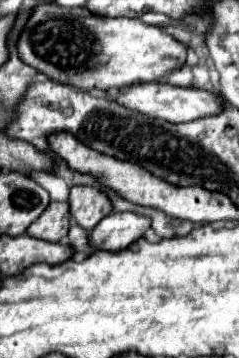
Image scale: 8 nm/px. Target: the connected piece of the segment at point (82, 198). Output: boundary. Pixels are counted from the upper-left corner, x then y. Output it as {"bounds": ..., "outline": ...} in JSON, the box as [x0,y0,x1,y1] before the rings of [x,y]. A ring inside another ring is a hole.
{"bounds":[70,185,112,231],"outline":[[[90,185],[72,187],[70,215],[80,227],[90,231],[110,213],[112,213],[112,203],[100,187],[90,187]]]}

